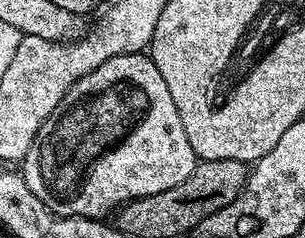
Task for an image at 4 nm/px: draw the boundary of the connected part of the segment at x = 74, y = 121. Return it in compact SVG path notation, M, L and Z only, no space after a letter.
M138 53L103 61L99 69L91 69L87 77L67 89L51 117L47 117L39 133L35 133L35 141L23 160L23 174L31 193L56 215L104 220L133 199L151 197L163 193L163 189L183 185L198 162L191 141L187 141L187 133L183 133L183 121L179 121L179 109L175 109L175 101L171 101L167 81L163 81L148 54Z

